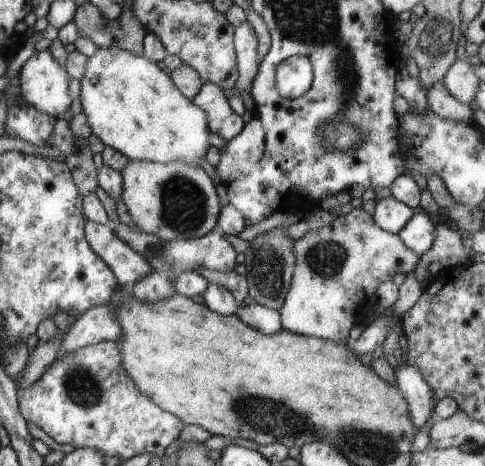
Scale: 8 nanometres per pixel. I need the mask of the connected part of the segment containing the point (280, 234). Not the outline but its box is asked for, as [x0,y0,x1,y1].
[244,226,295,311]

